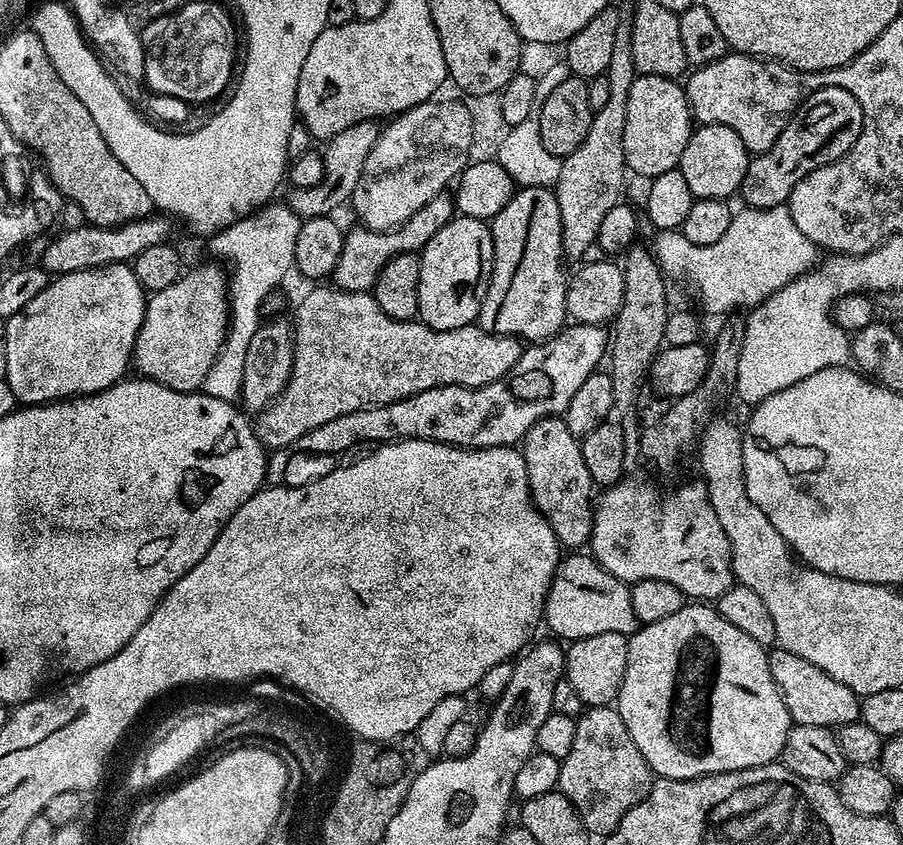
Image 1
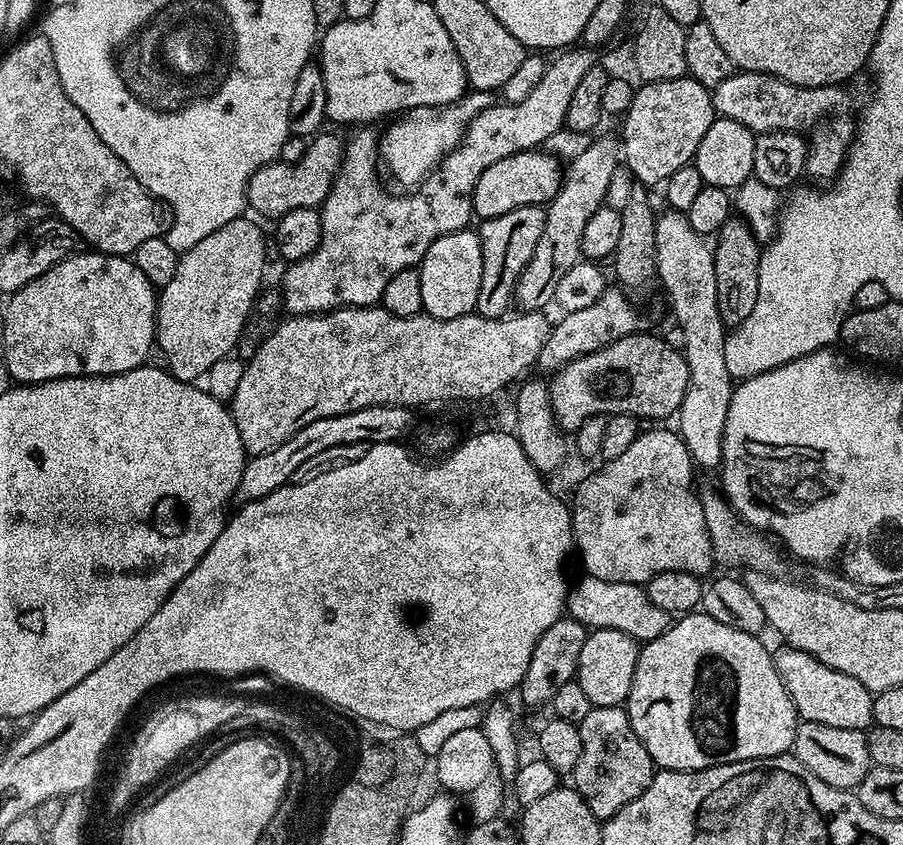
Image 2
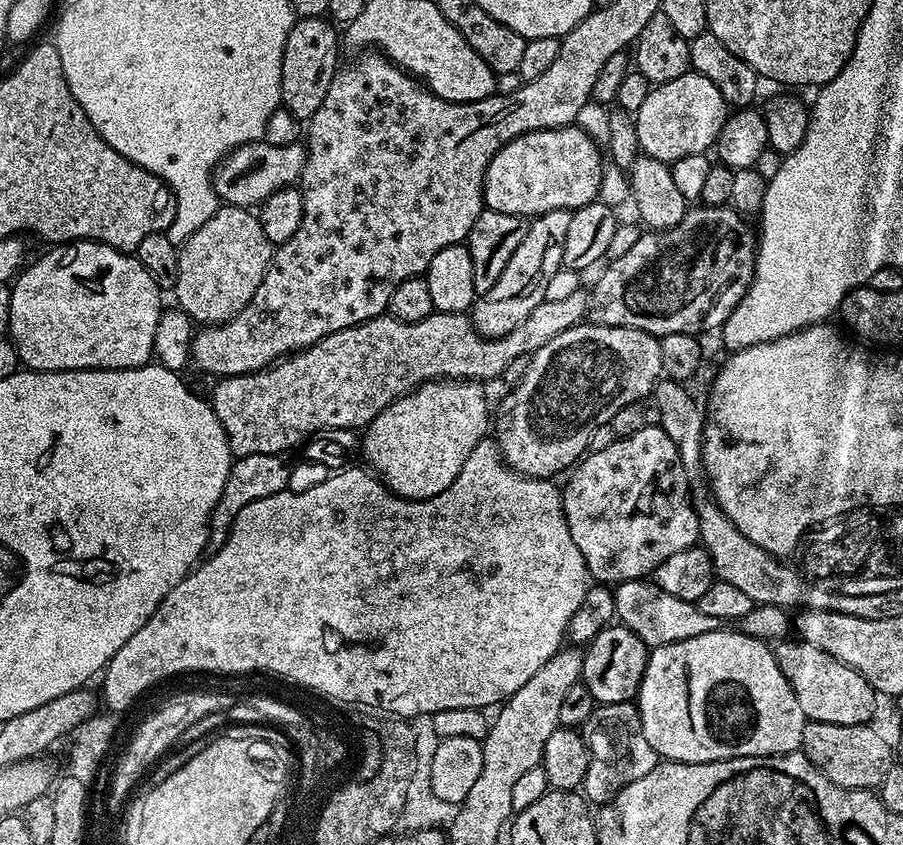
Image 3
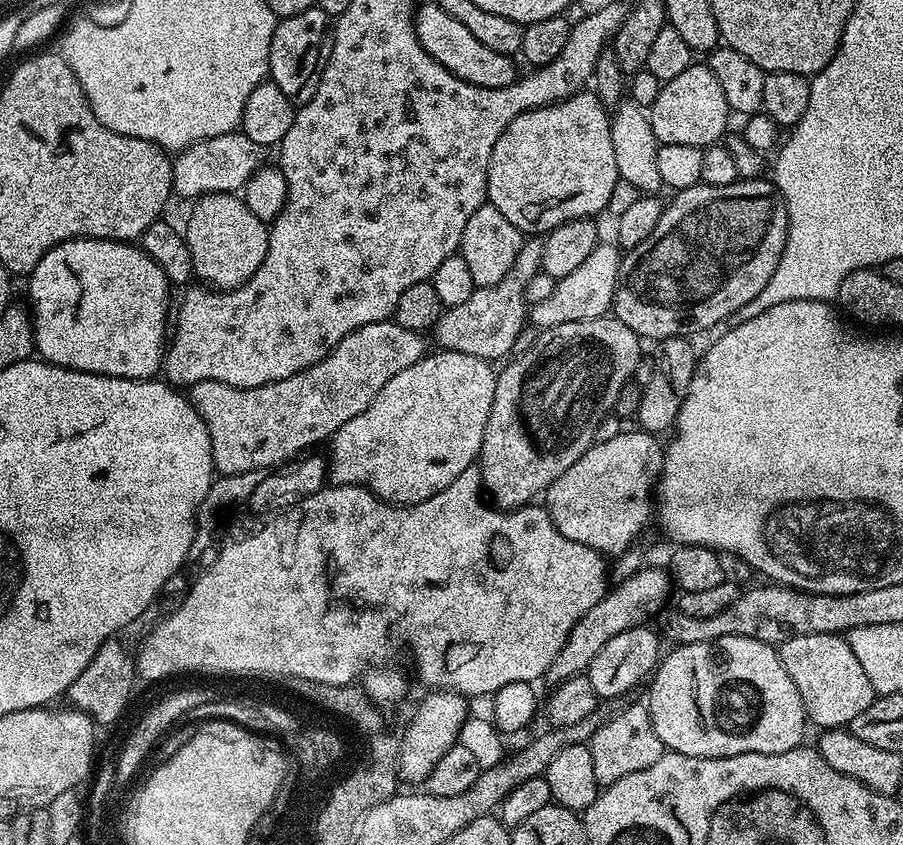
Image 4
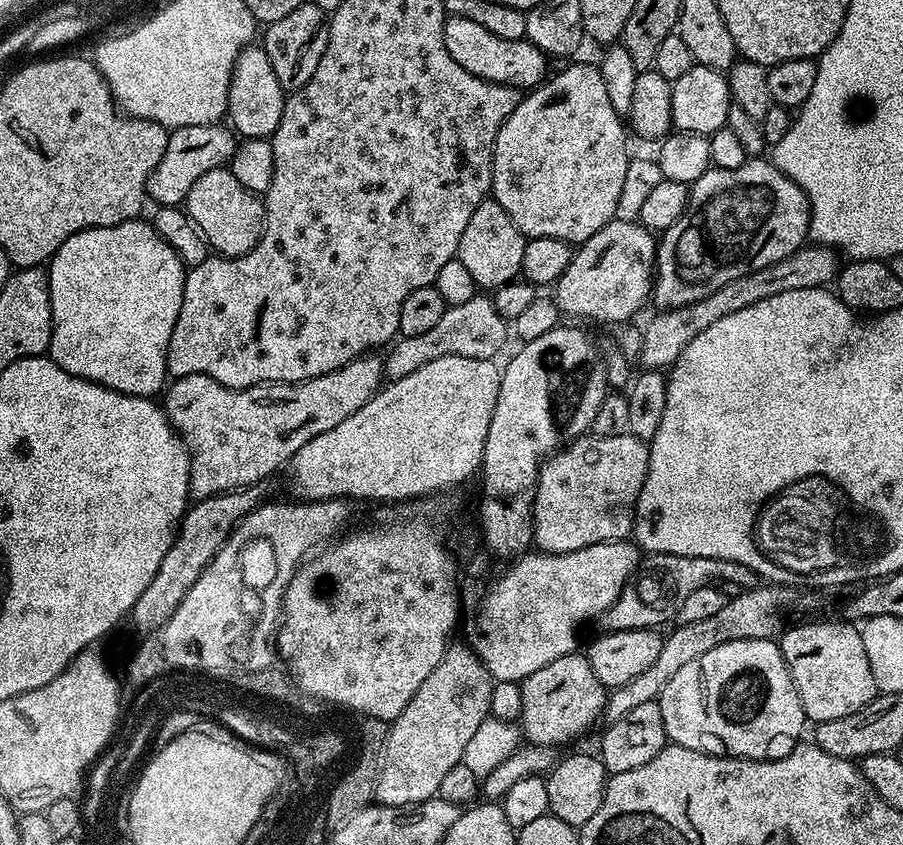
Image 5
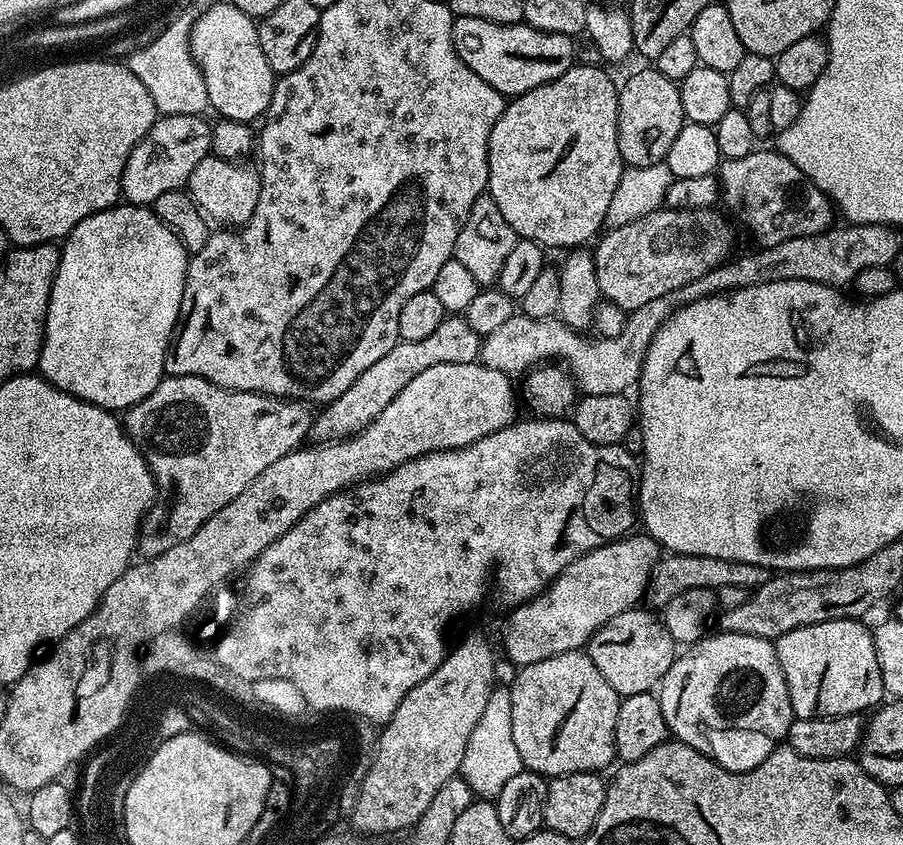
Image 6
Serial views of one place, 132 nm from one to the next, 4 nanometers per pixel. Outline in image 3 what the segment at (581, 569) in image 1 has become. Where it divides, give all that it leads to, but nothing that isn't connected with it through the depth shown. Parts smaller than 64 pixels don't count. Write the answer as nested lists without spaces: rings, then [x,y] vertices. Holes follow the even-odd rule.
[[[651,579],[624,580],[615,585],[614,591],[616,620],[638,634],[638,638],[642,638],[649,649],[661,648],[670,642],[686,642],[686,638],[698,638],[698,634],[721,631],[722,621],[718,618],[709,618],[707,614],[702,614],[696,603],[691,604],[683,598],[674,598],[674,594],[666,594],[666,590],[653,584]]]

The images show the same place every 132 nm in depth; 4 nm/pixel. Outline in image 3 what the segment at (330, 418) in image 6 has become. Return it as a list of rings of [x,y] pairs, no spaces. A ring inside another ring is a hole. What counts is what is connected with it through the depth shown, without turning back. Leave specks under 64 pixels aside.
[[[569,209],[550,210],[546,214],[535,217],[529,223],[526,238],[514,250],[510,262],[506,262],[506,270],[502,270],[502,278],[486,290],[486,294],[476,297],[470,309],[472,325],[488,337],[489,340],[497,340],[510,330],[515,330],[530,318],[530,310],[538,306],[546,294],[546,286],[553,274],[564,267],[564,247],[566,246],[566,226],[570,226],[572,212]]]

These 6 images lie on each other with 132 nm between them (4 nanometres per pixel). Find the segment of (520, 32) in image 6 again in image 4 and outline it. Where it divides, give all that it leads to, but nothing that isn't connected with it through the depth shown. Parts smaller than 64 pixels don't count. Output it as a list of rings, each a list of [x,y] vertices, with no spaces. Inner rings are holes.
[[[439,3],[424,4],[421,8],[419,5],[415,9],[414,19],[416,37],[418,42],[422,42],[426,54],[442,62],[442,66],[446,66],[446,70],[450,70],[458,78],[474,86],[486,86],[487,88],[510,86],[517,80],[518,71],[516,72],[515,64],[517,61],[513,57],[498,54],[498,50],[490,50],[490,46],[482,46],[482,42],[478,42],[478,38],[474,38],[474,34],[470,34],[470,30],[466,30],[462,22],[450,18],[450,14],[446,14],[446,10],[442,10]]]

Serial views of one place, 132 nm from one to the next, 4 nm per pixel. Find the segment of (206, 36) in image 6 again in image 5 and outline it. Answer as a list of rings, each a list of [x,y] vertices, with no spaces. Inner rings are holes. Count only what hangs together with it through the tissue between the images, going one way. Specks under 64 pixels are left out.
[[[249,46],[241,52],[232,71],[232,81],[228,91],[227,119],[231,127],[244,138],[268,138],[275,132],[278,122],[282,122],[282,110],[286,93],[266,58],[263,47]]]

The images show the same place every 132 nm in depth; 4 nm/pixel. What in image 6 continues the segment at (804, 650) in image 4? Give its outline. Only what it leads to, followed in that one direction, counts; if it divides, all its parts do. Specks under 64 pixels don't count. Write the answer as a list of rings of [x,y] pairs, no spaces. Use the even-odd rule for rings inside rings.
[[[860,618],[818,622],[810,626],[798,626],[798,630],[790,630],[790,634],[782,634],[774,641],[795,719],[855,716],[875,709],[885,699],[882,670],[878,666],[878,654],[874,650],[873,629],[867,628],[864,623],[865,621]]]

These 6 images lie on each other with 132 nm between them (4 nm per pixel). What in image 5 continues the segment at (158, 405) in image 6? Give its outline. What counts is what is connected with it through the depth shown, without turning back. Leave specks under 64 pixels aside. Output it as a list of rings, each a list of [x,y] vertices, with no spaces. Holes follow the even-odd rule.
[[[365,354],[318,378],[298,384],[258,384],[255,388],[228,388],[206,374],[175,377],[163,393],[162,407],[172,423],[172,429],[188,448],[191,495],[196,500],[204,500],[207,496],[219,496],[221,492],[233,492],[235,488],[267,481],[267,476],[279,468],[281,471],[292,456],[310,442],[310,438],[318,438],[318,434],[334,430],[338,422],[362,410],[362,406],[366,406],[366,402],[381,389],[385,379],[384,366],[385,361],[381,357],[379,360],[376,354]]]

